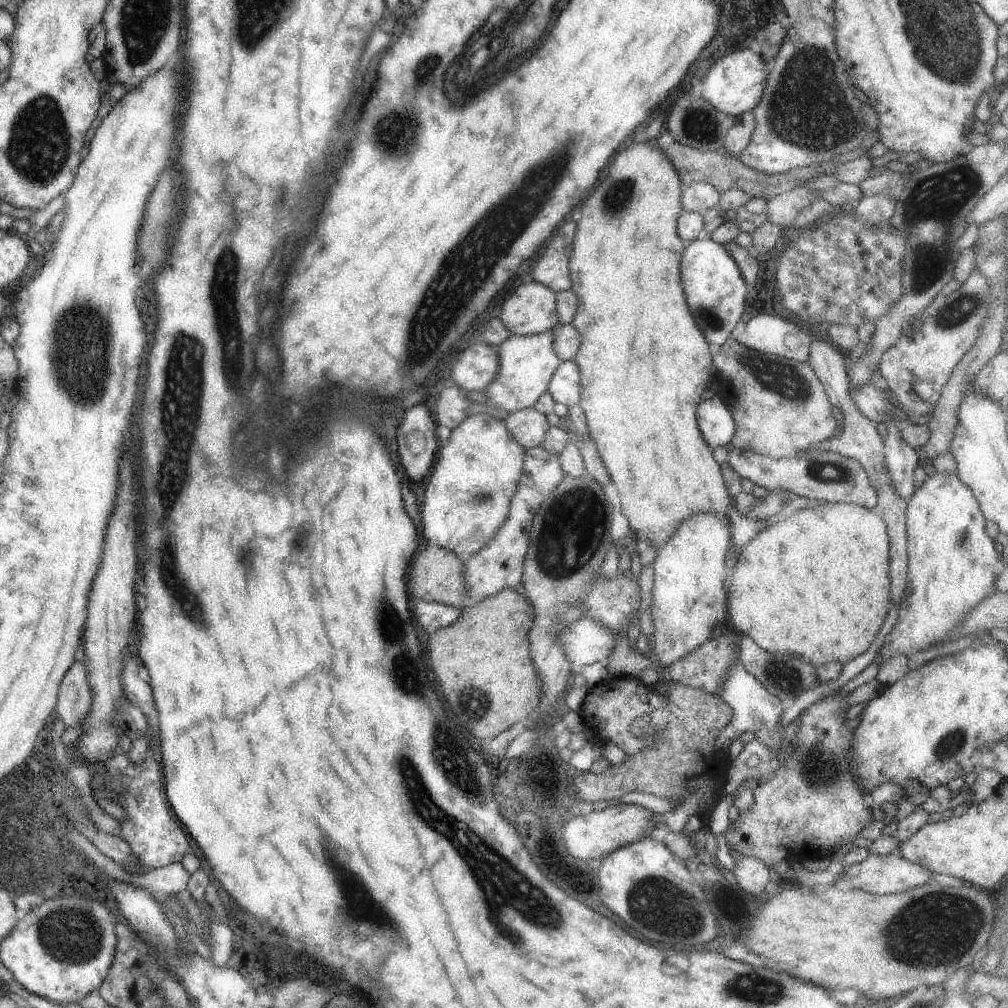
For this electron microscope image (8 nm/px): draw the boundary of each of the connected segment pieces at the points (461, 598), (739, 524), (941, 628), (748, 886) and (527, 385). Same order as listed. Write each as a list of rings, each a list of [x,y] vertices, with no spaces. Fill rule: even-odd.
[[[428,544],[421,552],[415,554],[417,556],[410,558],[406,572],[406,591],[409,597],[412,600],[433,601],[461,610],[467,602],[462,559],[435,544]]]
[[[732,499],[731,508],[726,514],[730,522],[730,547],[733,546],[736,551],[740,550],[766,525],[778,519],[779,514],[771,516],[769,519],[755,520],[747,515],[737,513],[736,504]]]
[[[935,471],[908,496],[904,516],[908,558],[905,590],[896,622],[876,654],[880,657],[880,664],[893,655],[905,655],[908,658],[936,642],[959,637],[954,636],[955,627],[970,609],[994,592],[993,583],[1002,564],[1001,556],[997,543],[985,533],[984,524],[985,518],[970,488],[956,477],[955,472],[947,474]]]
[[[730,852],[734,860],[734,868],[731,872],[735,875],[737,885],[743,892],[749,894],[761,894],[769,882],[769,868],[760,860]]]
[[[557,322],[543,332],[523,336],[511,335],[498,344],[498,371],[495,380],[482,390],[485,394],[485,405],[506,410],[508,414],[533,406],[546,391],[551,375],[561,364],[562,360],[553,348],[554,331],[561,326],[562,324]]]

